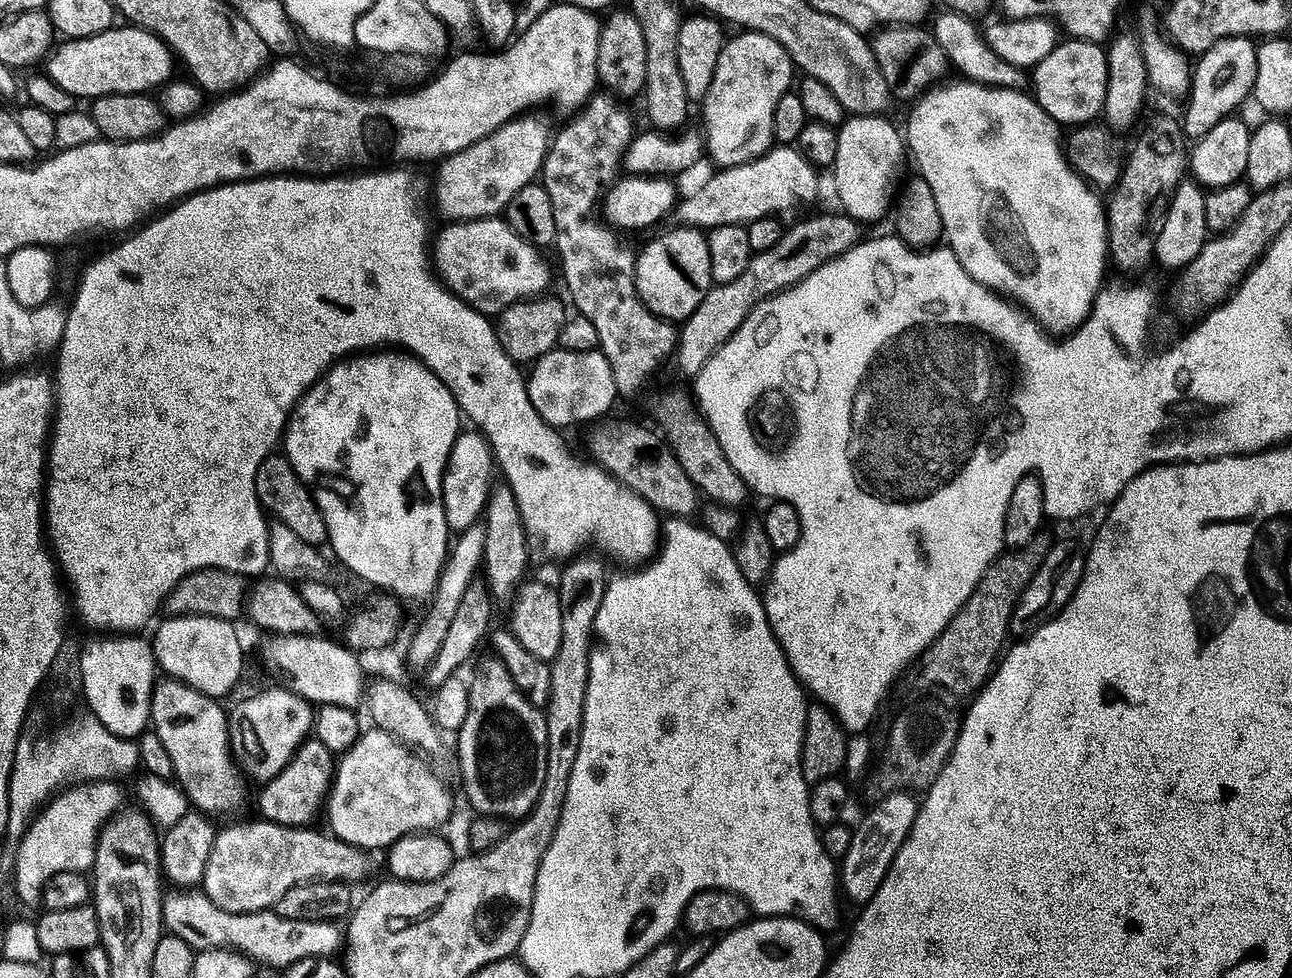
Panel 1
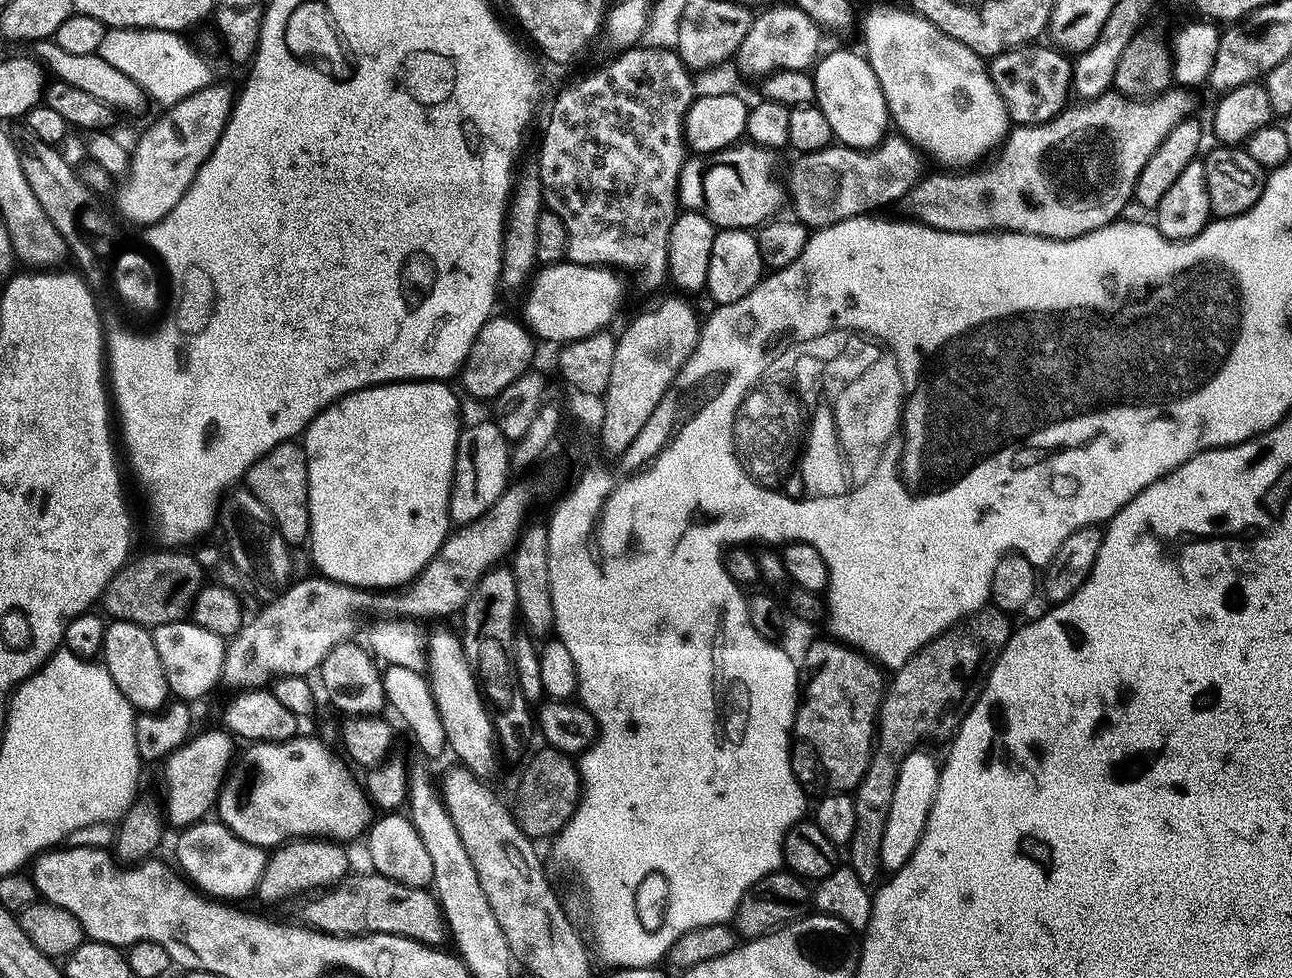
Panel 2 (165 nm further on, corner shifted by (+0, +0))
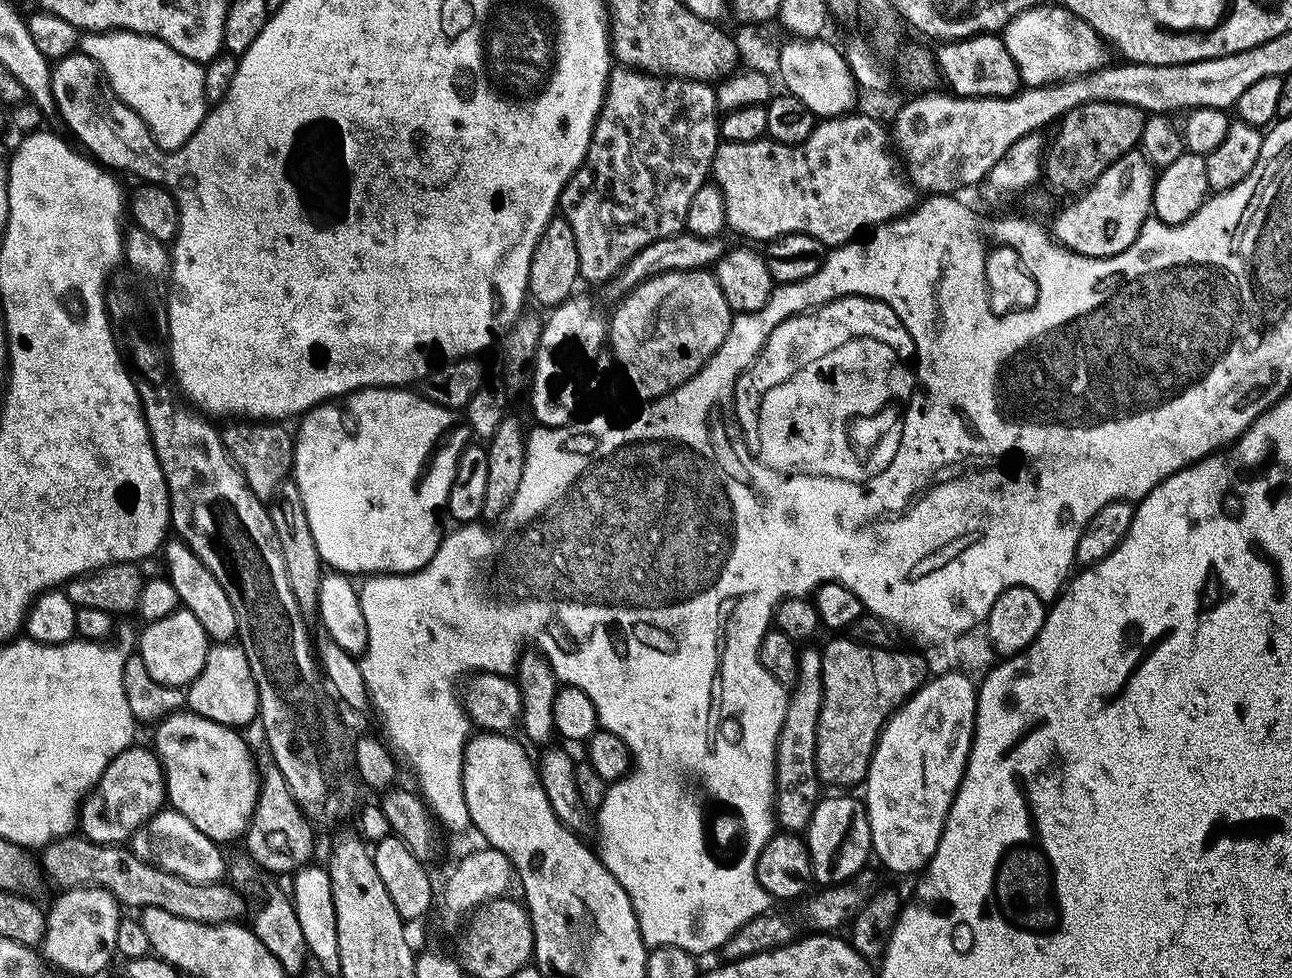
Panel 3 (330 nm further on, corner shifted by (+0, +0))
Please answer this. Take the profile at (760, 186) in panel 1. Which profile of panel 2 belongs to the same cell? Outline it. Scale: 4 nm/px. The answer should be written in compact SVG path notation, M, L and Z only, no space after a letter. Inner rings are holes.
M899 134L889 135L884 143L871 150L833 146L824 152L805 155L801 160L804 161L792 172L790 200L796 203L795 219L812 230L829 228L859 216L871 216L879 213L879 208L888 208L891 204L899 205L926 176L924 153Z

